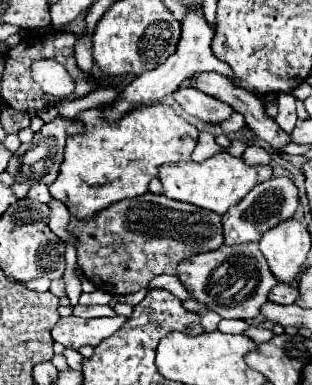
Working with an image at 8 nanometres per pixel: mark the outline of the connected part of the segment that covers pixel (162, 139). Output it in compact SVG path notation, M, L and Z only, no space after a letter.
M161 103L137 107L117 123L107 123L99 109L83 111L77 117L85 123L87 131L67 139L59 177L49 185L51 197L65 203L69 213L77 219L93 219L97 211L121 199L147 193L151 179L157 177L157 169L163 163L191 161L199 137L197 127Z

